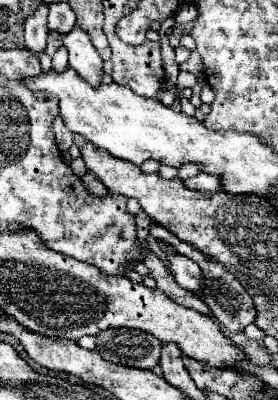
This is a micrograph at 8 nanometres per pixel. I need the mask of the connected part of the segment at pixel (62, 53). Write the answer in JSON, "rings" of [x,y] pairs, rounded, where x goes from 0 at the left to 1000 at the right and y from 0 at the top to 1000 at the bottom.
{"rings":[[[216,118],[216,123],[194,133],[194,143],[187,143],[187,173],[194,173],[194,178],[237,178],[237,168],[245,168],[237,123]]]}

